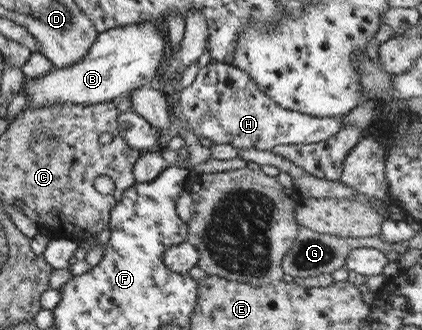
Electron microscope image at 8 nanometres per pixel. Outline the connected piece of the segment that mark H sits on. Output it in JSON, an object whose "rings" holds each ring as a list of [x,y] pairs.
{"rings":[[[213,62],[199,68],[191,85],[178,90],[177,101],[169,100],[169,103],[180,124],[180,134],[181,129],[192,129],[199,137],[210,139],[212,144],[225,144],[239,149],[261,150],[279,145],[320,143],[340,130],[344,117],[310,116],[285,109],[263,94],[245,71],[231,64]]]}

